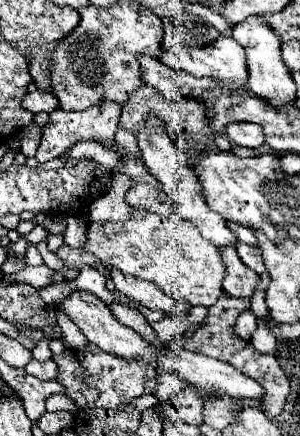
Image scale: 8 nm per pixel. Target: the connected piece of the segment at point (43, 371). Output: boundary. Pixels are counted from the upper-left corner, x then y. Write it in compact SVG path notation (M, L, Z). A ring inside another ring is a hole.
M32 359L32 361L24 367L24 371L26 371L28 375L34 375L34 377L42 379L42 381L50 381L50 379L56 379L56 377L58 377L58 365L54 363L54 359L48 359L48 361L44 361L44 363Z

